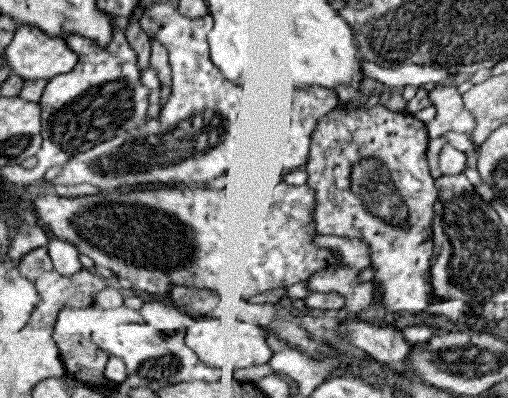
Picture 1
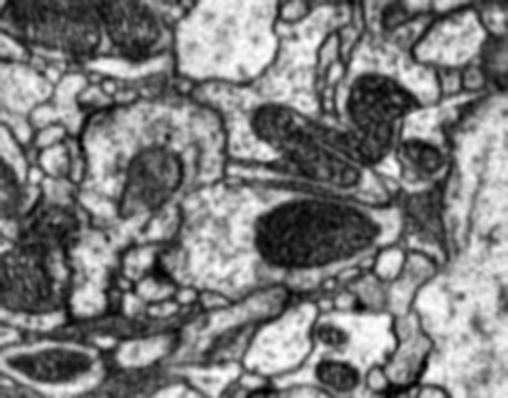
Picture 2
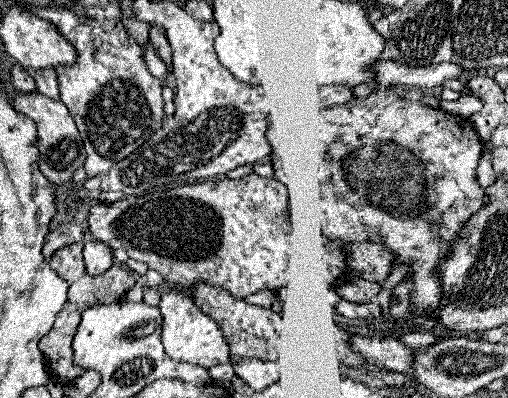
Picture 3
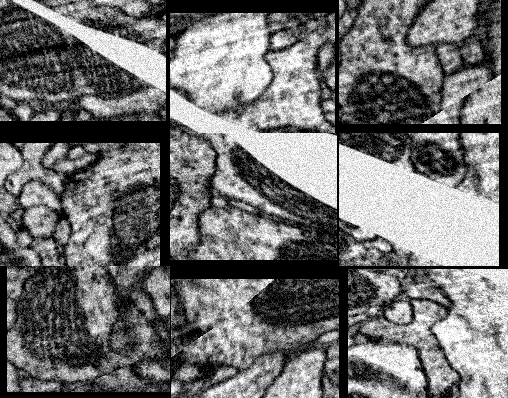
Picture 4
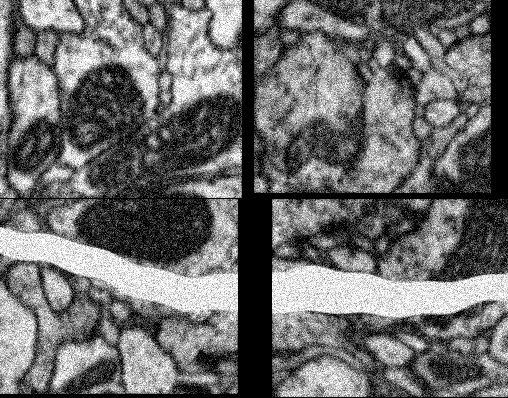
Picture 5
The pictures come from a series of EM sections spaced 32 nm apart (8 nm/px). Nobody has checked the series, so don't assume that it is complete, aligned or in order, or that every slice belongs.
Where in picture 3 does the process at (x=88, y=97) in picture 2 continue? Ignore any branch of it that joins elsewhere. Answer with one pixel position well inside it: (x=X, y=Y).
(x=468, y=104)

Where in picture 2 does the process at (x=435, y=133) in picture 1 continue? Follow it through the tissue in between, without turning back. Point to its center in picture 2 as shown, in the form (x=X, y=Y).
(x=63, y=108)

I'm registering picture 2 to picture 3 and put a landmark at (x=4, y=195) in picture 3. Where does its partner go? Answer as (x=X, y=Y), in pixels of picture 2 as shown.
(x=487, y=198)

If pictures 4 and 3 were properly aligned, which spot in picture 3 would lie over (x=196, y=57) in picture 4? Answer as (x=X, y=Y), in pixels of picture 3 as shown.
(x=354, y=35)

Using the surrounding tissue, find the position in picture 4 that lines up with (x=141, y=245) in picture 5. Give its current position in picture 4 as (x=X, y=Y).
(x=311, y=311)

